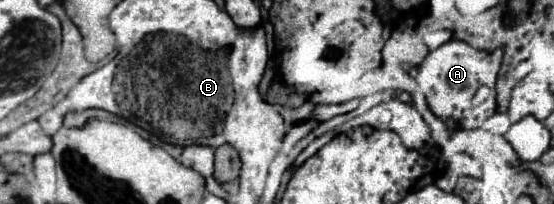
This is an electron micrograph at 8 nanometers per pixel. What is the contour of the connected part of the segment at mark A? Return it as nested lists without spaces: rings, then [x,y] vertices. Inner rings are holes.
[[[451,39],[439,49],[431,51],[423,63],[419,65],[419,75],[415,77],[417,85],[425,93],[427,105],[431,113],[441,119],[447,127],[451,129],[477,129],[483,125],[487,117],[495,113],[495,81],[497,81],[497,71],[501,67],[501,49],[493,53],[477,51],[469,47],[463,41]],[[479,87],[487,87],[489,95],[485,101],[481,101],[479,107],[473,107],[473,99],[479,91]]]

